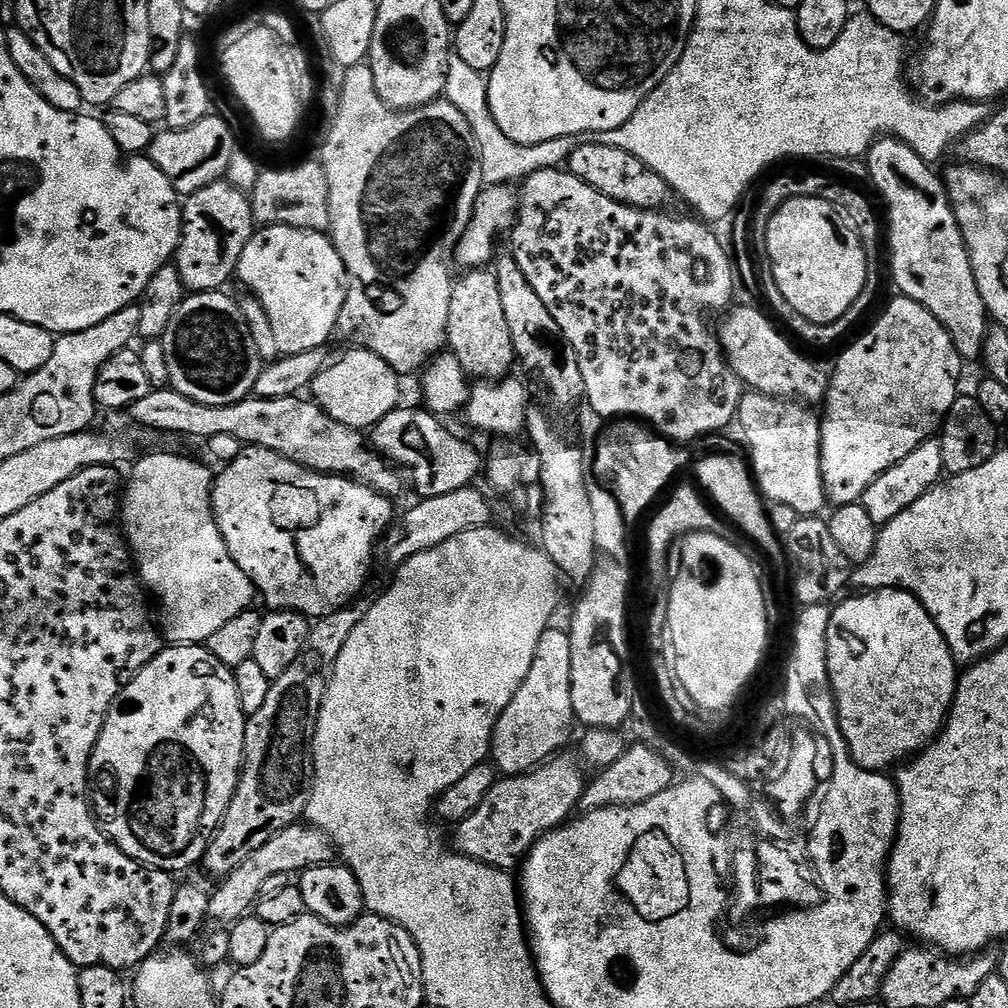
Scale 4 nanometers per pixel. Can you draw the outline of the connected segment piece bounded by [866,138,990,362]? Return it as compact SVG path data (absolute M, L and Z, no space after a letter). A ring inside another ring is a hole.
M881 138L868 149L866 153L866 161L868 160L868 176L872 179L874 187L880 191L880 196L884 199L884 204L888 207L888 220L886 216L886 244L892 247L892 280L896 283L896 292L899 295L910 298L914 302L918 302L922 306L926 306L926 310L930 310L930 314L934 314L934 318L938 318L938 322L942 322L942 326L950 334L950 338L954 342L954 346L958 350L961 360L971 362L971 360L979 361L984 354L984 343L986 342L986 334L990 327L990 317L986 302L982 302L982 294L978 290L978 282L974 278L974 270L970 262L970 254L966 242L962 238L962 230L956 221L956 215L952 209L952 204L948 201L948 189L945 188L943 179L938 175L931 163L924 160L918 154L914 154L914 150L910 150L910 146L906 146L901 140L893 140L891 138Z

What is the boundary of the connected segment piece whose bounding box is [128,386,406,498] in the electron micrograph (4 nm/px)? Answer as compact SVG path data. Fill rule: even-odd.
M169 386L153 388L146 398L131 405L128 415L144 428L169 432L172 436L193 436L201 442L210 441L215 436L238 438L241 445L277 452L279 456L314 472L346 476L389 498L396 498L404 484L406 488L401 469L389 464L372 447L361 429L342 426L342 422L327 416L319 404L308 398L300 399L304 398L299 395L273 400L249 398L230 406L206 406L202 402L194 402L194 398L186 398L186 394L178 394Z

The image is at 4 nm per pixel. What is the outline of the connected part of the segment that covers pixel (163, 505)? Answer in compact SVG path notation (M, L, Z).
M156 452L136 462L131 465L132 477L127 477L122 492L122 531L126 543L145 589L160 599L158 627L163 639L172 646L203 645L230 618L249 611L252 599L255 601L258 596L252 579L230 558L230 550L216 525L212 513L214 472L188 456L175 456L172 452Z

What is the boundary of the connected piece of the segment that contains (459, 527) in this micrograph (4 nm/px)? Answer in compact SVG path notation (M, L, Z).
M476 486L454 490L454 494L426 496L419 502L421 504L414 505L401 520L399 517L393 523L375 549L375 559L381 560L389 570L399 568L414 554L422 554L426 550L437 548L439 544L458 534L466 534L466 530L487 528L493 523L492 504L476 489Z

